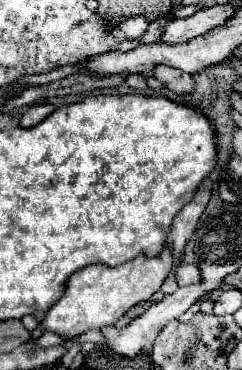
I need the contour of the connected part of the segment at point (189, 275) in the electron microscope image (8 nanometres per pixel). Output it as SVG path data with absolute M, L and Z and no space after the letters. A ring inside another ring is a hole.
M181 264L175 268L175 278L179 286L195 286L201 282L201 270L197 264Z

